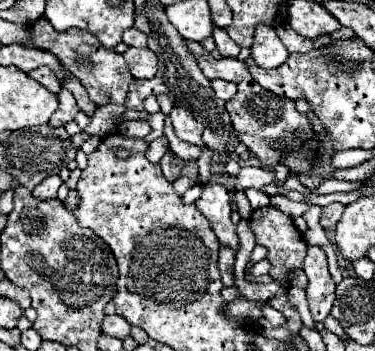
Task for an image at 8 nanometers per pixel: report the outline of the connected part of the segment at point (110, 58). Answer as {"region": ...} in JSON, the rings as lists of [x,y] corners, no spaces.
{"region":[[[40,18],[32,26],[32,44],[28,44],[28,46],[50,50],[82,82],[90,100],[96,106],[102,106],[108,102],[124,104],[126,94],[128,94],[128,86],[132,82],[132,74],[128,70],[128,64],[122,54],[116,54],[114,50],[102,48],[102,44],[90,32],[84,32],[78,28],[72,28],[66,32],[56,32],[46,18]]]}

